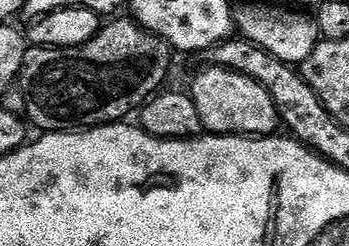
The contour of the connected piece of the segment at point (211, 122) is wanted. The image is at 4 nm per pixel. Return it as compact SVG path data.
M216 66L206 67L206 72L201 72L193 80L191 95L195 102L195 110L199 110L202 129L206 133L214 136L247 136L250 138L260 138L274 135L279 128L279 117L275 102L271 102L271 94L259 86L251 78L247 78L238 72L230 72L228 68L218 68Z

